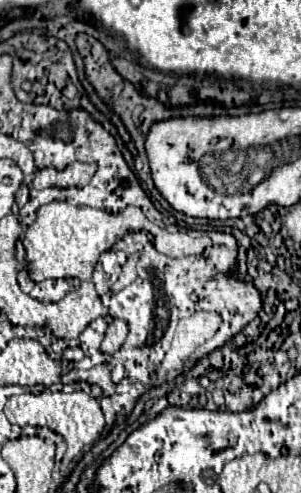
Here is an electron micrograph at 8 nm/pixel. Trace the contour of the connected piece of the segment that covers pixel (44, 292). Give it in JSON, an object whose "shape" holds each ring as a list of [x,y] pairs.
{"shape":[[[22,270],[17,274],[20,287],[39,302],[59,302],[59,280],[47,280],[43,284],[28,282],[27,275]]]}

